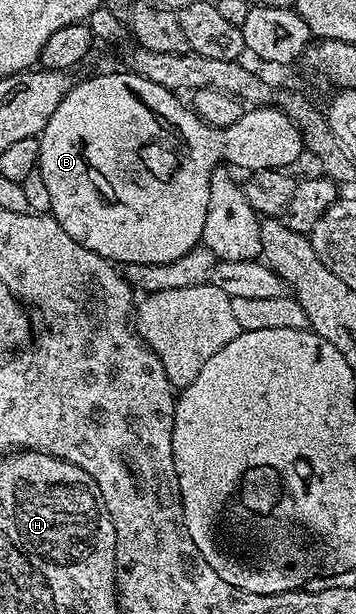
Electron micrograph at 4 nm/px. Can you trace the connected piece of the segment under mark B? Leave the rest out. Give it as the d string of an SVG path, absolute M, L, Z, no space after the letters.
M117 71L118 73L98 73L95 77L86 77L82 82L71 84L64 99L52 111L52 119L48 119L48 127L38 137L38 170L44 175L44 184L48 187L50 213L88 251L96 251L104 259L117 263L119 266L151 265L152 263L170 263L184 255L184 251L192 251L194 245L199 244L204 231L204 215L208 215L208 187L210 177L219 168L221 161L227 161L235 170L246 169L280 169L285 170L298 156L303 156L304 146L302 136L296 126L288 119L288 115L280 107L250 107L243 112L236 123L226 129L213 129L195 116L193 110L177 101L171 90L160 87L160 83L152 83L135 73Z

